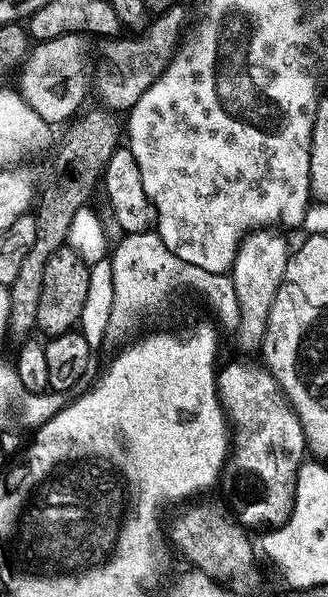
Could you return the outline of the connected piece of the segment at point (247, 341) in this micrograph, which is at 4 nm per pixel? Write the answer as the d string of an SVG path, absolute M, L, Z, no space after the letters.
M258 230L250 233L237 248L237 257L231 269L235 298L239 298L239 326L235 333L237 344L245 352L253 352L265 343L265 327L275 302L275 294L283 282L287 262L291 255L291 244L288 244L282 233L277 230Z

